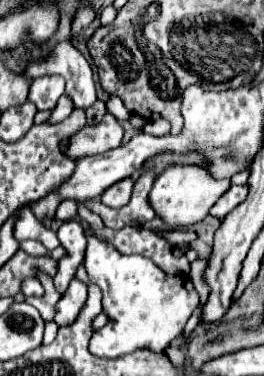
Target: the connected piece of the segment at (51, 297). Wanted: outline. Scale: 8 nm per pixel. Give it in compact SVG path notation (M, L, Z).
M40 275L38 279L40 279L40 283L42 283L42 287L44 287L44 295L42 295L42 297L28 297L26 301L28 301L32 307L40 309L42 319L48 323L48 321L52 321L52 319L54 319L54 313L56 313L56 309L54 309L54 307L56 307L56 303L58 303L60 295L56 295L56 289L54 289L54 285L52 285L52 279L50 279L50 277Z

